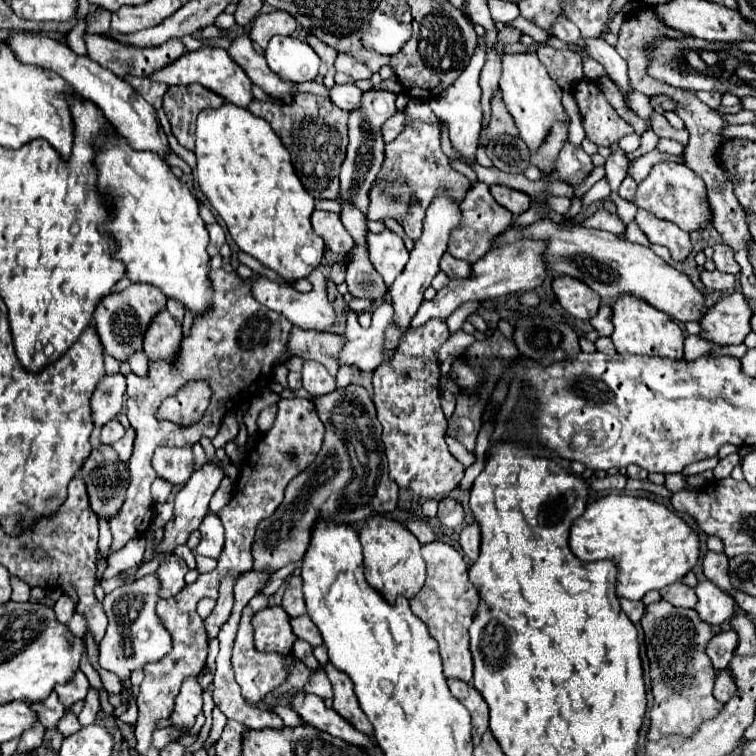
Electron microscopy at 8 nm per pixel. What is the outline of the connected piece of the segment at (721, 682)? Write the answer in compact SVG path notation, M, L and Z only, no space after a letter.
M728 670L720 672L714 684L714 698L718 698L718 702L728 702L728 698L736 696L736 684L732 682L732 676Z

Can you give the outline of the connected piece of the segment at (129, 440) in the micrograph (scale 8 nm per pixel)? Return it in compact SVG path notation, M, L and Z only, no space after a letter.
M128 426L128 428L126 428L124 438L122 438L122 440L118 440L118 442L114 444L114 450L118 452L118 456L120 456L120 460L122 460L122 462L128 462L128 460L130 460L132 446L134 446L134 438L136 438L134 428L132 428L132 426Z

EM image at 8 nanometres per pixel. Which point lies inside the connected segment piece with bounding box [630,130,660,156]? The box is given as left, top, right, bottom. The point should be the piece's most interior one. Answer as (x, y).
(649, 140)

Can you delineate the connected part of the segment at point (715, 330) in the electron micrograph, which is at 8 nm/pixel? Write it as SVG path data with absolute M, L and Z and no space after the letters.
M732 292L720 302L716 302L704 318L700 318L702 334L700 338L712 342L714 346L742 344L750 328L750 308L740 292Z

